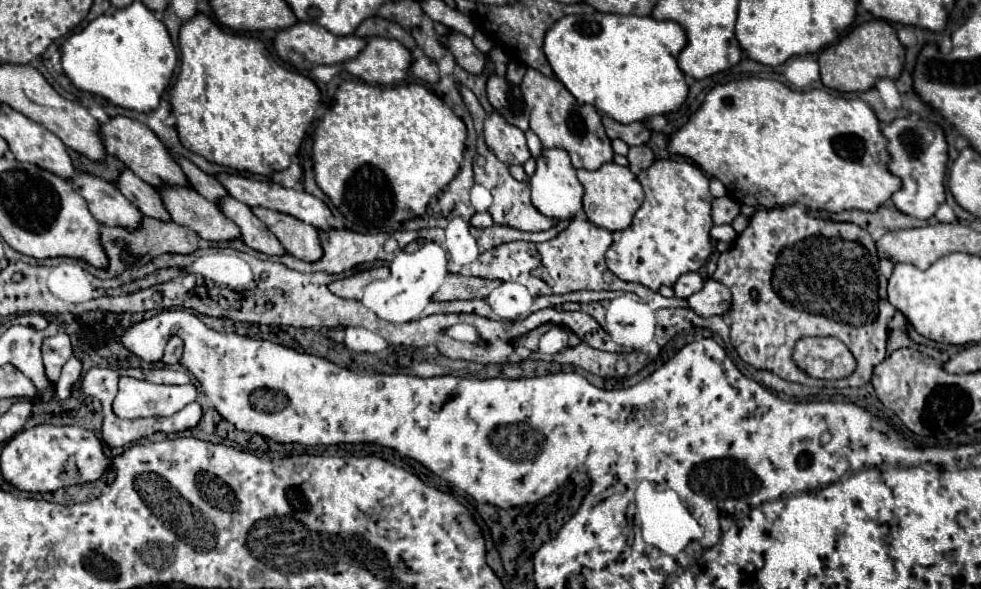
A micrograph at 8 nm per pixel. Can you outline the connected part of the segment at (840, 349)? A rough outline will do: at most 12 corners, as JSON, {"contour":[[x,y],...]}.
{"contour":[[801,338],[793,358],[813,378],[847,378],[855,358],[837,338]]}

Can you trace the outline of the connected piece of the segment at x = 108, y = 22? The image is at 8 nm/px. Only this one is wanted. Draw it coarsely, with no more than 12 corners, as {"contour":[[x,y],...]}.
{"contour":[[141,2],[69,36],[65,74],[153,112],[177,52]]}

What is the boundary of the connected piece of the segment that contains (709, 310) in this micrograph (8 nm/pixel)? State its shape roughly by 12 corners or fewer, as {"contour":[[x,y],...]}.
{"contour":[[707,280],[687,298],[699,316],[725,314],[731,292],[725,284]]}

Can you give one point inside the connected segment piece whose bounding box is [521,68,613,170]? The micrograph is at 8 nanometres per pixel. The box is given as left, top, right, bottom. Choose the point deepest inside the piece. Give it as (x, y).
(555, 117)

